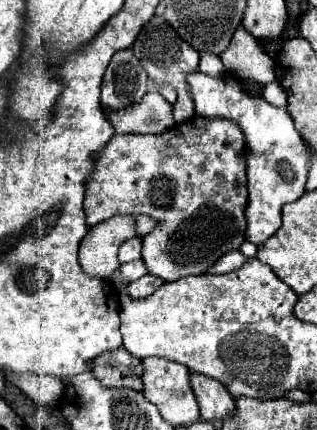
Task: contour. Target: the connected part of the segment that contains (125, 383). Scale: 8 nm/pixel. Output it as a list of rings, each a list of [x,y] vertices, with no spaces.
[[[119,348],[111,354],[103,354],[93,360],[93,374],[105,388],[141,390],[143,382],[131,368],[133,356],[125,348]]]

